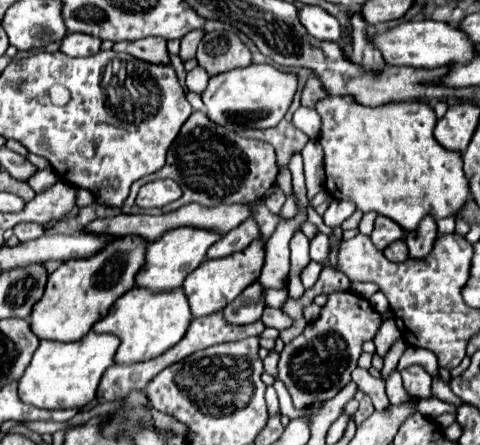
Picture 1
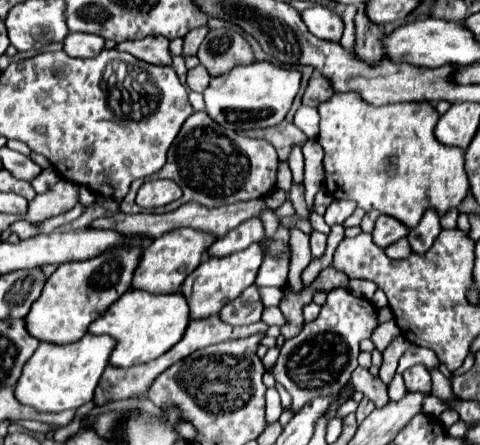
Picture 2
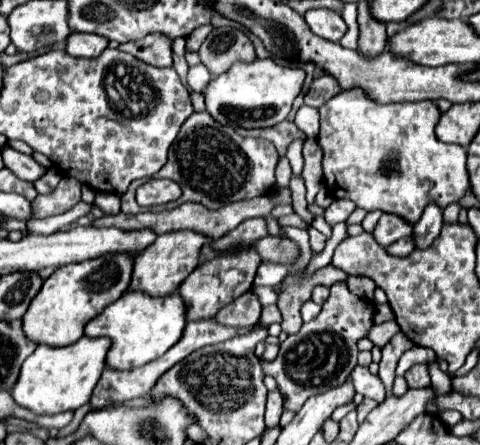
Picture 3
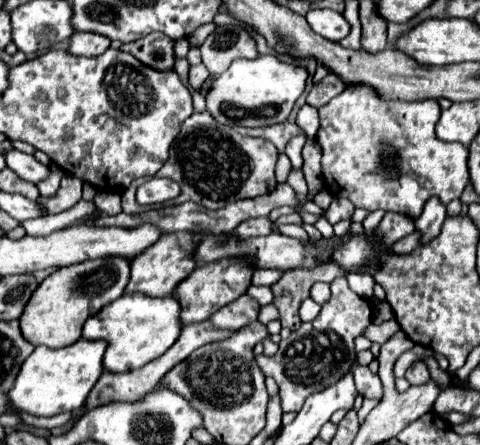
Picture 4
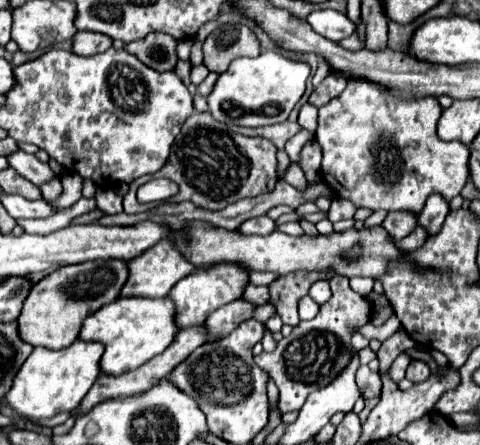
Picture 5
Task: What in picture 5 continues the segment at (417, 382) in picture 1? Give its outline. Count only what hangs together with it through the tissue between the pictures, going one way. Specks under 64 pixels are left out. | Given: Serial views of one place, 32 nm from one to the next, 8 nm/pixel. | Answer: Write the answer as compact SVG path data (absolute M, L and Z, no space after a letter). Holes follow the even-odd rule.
M412 360L406 370L406 378L412 382L424 382L430 376L430 366L424 360Z

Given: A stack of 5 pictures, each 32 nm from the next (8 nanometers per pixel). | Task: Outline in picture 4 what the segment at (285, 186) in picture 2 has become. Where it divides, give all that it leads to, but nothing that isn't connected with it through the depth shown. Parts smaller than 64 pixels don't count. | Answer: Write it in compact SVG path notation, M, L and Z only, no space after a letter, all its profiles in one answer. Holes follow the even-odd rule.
M285 153L278 155L278 160L275 168L276 180L278 183L287 182L287 177L292 169L291 162Z

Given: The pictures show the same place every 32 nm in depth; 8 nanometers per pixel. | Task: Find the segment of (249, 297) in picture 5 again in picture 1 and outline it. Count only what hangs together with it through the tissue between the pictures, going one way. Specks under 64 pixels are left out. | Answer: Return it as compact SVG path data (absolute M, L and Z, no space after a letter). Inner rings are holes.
M266 288L264 290L264 302L266 306L272 306L272 308L280 308L284 304L284 300L288 298L288 290L282 288L282 290L274 290L274 288Z

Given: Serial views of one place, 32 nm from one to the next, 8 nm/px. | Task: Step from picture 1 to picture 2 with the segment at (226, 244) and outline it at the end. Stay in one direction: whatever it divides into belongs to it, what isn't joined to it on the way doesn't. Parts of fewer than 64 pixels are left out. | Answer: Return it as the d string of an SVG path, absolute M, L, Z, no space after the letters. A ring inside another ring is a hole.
M250 218L246 222L242 222L238 228L234 228L232 232L228 232L224 238L218 238L208 250L210 256L228 256L232 252L244 250L254 242L264 240L264 224L258 218Z

